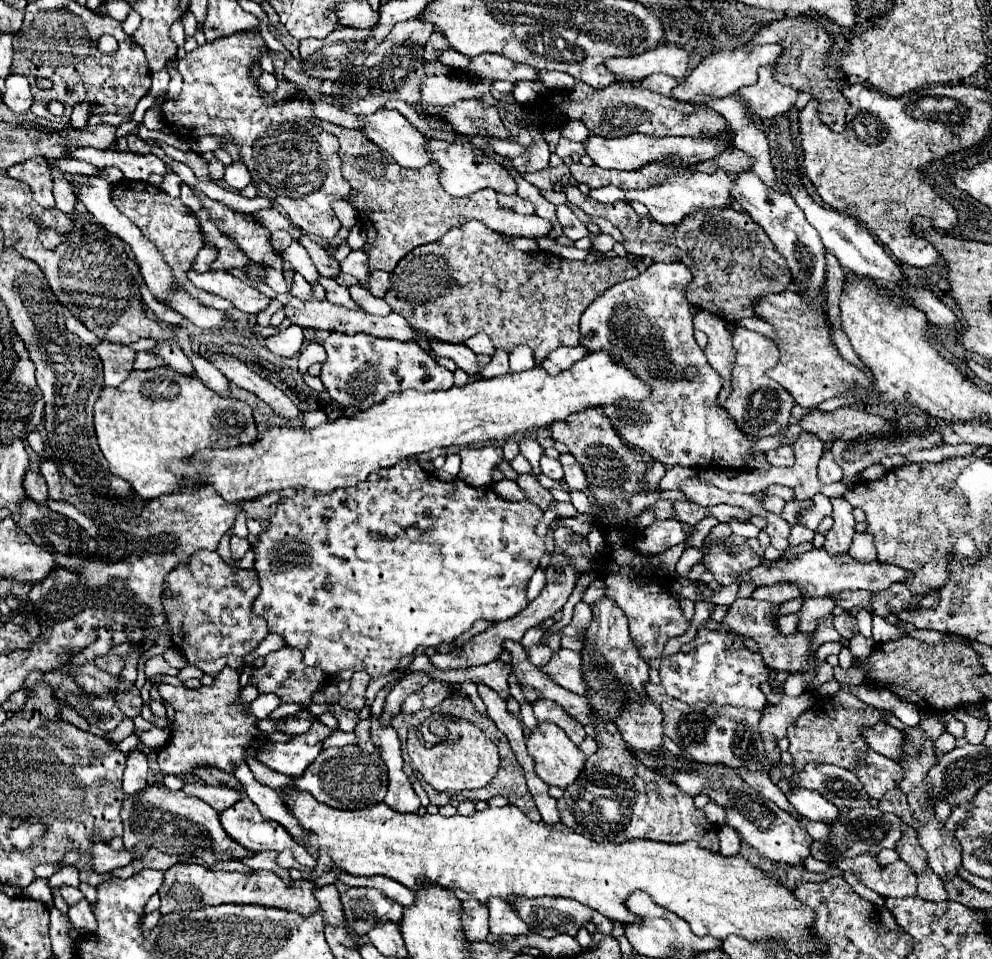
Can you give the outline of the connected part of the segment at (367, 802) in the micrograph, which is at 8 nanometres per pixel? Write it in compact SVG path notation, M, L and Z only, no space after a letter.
M359 746L329 748L317 756L303 776L295 778L295 788L311 792L315 800L331 808L359 810L383 802L387 794L387 768L383 768L383 760L379 760L377 752L367 754Z

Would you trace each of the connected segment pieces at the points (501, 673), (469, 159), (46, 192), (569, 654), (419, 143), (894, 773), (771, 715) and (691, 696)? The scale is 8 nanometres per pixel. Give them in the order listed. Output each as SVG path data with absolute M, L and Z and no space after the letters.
M493 660L493 662L483 664L483 666L441 672L441 674L437 674L437 680L445 678L445 682L451 682L451 684L461 684L463 680L483 682L505 700L509 696L509 682L507 682L509 676L511 676L511 666L503 664L501 660Z
M427 138L427 152L431 156L431 162L439 166L439 180L443 182L443 188L451 196L467 196L473 192L479 192L483 188L493 188L499 194L515 194L517 184L515 180L503 170L497 162L489 160L487 156L477 158L473 154L473 148L467 146L467 142L447 142L447 140L437 140L437 138Z
M35 156L31 160L23 160L11 168L7 168L7 174L11 178L23 180L31 186L33 200L43 208L55 208L53 200L53 182L49 176L49 168L43 156Z
M557 650L553 652L551 660L541 666L541 672L547 674L555 684L563 686L569 692L575 692L579 696L587 696L587 684L583 680L581 670L581 654L573 650Z
M379 108L377 112L373 112L369 116L359 116L359 120L363 120L363 128L361 130L367 136L367 140L377 144L387 154L391 154L393 160L401 168L421 168L421 166L427 164L429 156L425 152L425 136L417 128L413 128L413 124L403 114L399 114L397 110Z
M871 748L863 752L863 760L859 760L859 768L855 768L853 772L863 782L863 788L867 788L867 794L875 800L883 798L883 794L889 788L897 788L897 782L903 776L903 768L895 760L887 760L885 756L873 752Z
M803 692L799 698L791 698L791 696L781 696L779 704L773 704L769 708L763 710L763 718L761 718L761 736L775 736L777 740L785 736L789 724L803 714L809 706L813 704L813 694Z
M729 630L697 632L695 640L685 644L677 654L665 658L659 668L661 686L671 698L687 704L713 702L751 710L763 710L767 704L765 694L759 690L759 684L767 680L767 674L769 668L765 666L761 654L749 652L745 644L737 640Z

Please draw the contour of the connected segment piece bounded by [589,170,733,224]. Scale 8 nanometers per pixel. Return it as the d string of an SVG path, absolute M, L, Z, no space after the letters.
M681 170L681 172L671 172L669 180L659 186L651 186L647 190L619 190L617 186L605 186L597 190L589 190L589 196L595 198L601 204L607 202L641 202L647 206L649 216L659 222L659 224L679 224L685 216L689 216L693 210L699 208L727 208L731 204L729 188L733 186L733 180L729 178L727 172L713 172L713 174L703 174L703 172L691 172L691 170Z

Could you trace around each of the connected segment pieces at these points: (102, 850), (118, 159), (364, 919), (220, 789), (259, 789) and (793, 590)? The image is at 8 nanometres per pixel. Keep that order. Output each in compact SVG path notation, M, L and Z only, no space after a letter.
M95 840L93 852L91 852L91 862L93 862L95 872L103 874L103 872L111 872L111 870L115 870L119 866L131 864L133 862L133 852L131 850L115 852L107 844L103 844L101 840Z
M77 148L75 160L89 162L97 168L117 166L129 180L147 180L147 176L151 176L151 174L165 176L169 170L169 166L155 154L141 156L141 154L133 154L133 152L115 152L115 150L103 152L97 148Z
M337 882L337 890L341 894L345 916L359 936L367 936L375 924L385 924L387 920L399 922L403 916L403 906L395 904L375 888L351 888Z
M187 782L183 788L187 794L201 798L203 802L211 804L211 808L215 808L217 812L233 806L241 794L237 788L229 788L229 786L209 786L203 782Z
M239 764L237 770L233 772L233 776L245 786L245 792L247 792L247 798L253 800L253 804L257 804L259 812L269 818L269 820L275 820L279 822L281 826L287 828L287 832L291 836L299 836L303 834L301 828L297 828L295 824L295 818L291 816L291 812L285 810L285 804L283 804L283 796L279 796L279 790L273 790L261 782L257 782L249 770L247 764Z
M775 584L775 586L769 586L769 588L755 588L751 598L767 600L771 604L783 604L787 600L799 598L799 588L795 584Z

